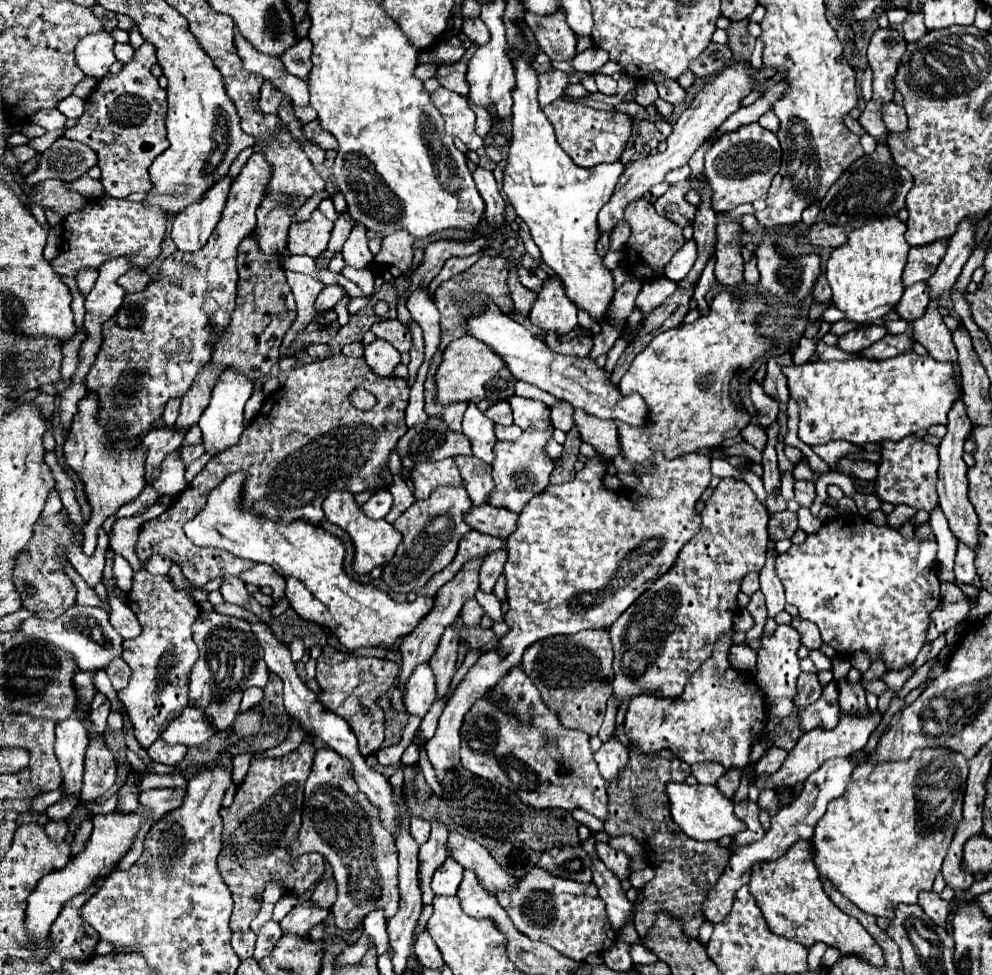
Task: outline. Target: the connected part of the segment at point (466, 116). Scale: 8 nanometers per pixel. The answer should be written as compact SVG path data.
M444 87L434 91L432 97L434 97L434 105L438 105L438 109L446 121L446 133L452 137L458 137L470 151L478 151L484 143L474 133L476 117L474 117L474 111L470 109L468 101L462 95L452 93Z

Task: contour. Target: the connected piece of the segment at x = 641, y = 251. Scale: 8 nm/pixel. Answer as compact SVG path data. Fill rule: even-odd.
M646 199L632 201L624 209L624 219L630 223L630 229L632 229L624 251L628 261L628 271L634 273L636 277L642 277L642 281L652 281L654 277L662 277L666 263L684 245L682 229L678 229L678 225L674 225L672 221L666 221L666 217L658 215L652 203Z

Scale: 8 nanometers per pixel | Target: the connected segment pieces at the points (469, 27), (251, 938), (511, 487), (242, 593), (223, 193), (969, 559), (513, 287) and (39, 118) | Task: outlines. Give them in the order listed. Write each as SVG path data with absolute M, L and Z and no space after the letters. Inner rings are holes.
M464 19L462 31L470 41L474 41L478 45L484 45L490 39L490 33L488 33L486 25L482 23L482 19Z
M232 931L232 947L240 959L248 959L254 953L254 943L256 943L256 933L254 931Z
M548 425L546 431L526 429L516 441L496 441L494 445L496 459L492 465L494 467L492 477L496 487L494 487L494 493L490 495L490 501L488 501L490 505L520 513L534 495L546 489L546 485L550 483L550 473L554 469L554 459L546 453L546 443L552 439L552 431L554 427ZM544 453L546 453L546 459L544 459Z
M224 575L222 577L220 593L222 593L224 601L240 605L240 607L244 607L248 603L248 597L250 597L248 591L246 591L246 587L244 587L244 583L238 577L234 577L234 575Z
M226 175L216 181L198 203L182 209L172 225L172 241L184 253L194 253L202 249L212 235L216 223L220 221L222 209L228 199L232 179Z
M958 541L958 549L956 549L954 575L956 575L956 581L960 581L960 583L972 583L974 577L976 577L974 551L970 547L966 547L964 543L960 543L960 541Z
M514 269L510 271L510 277L508 277L508 289L510 289L510 297L512 297L512 301L514 301L516 313L526 315L526 313L530 311L530 305L534 303L536 293L530 293L530 291L526 291L526 287L520 285L518 275L514 273Z
M40 109L32 115L32 123L44 127L46 131L64 131L66 129L66 117L58 109Z

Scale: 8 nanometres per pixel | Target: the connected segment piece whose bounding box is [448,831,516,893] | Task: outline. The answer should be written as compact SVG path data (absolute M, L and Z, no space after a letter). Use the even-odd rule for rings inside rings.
M452 831L448 845L450 857L454 857L464 869L472 869L486 891L496 893L498 889L510 889L510 885L514 885L516 877L508 875L480 843Z

